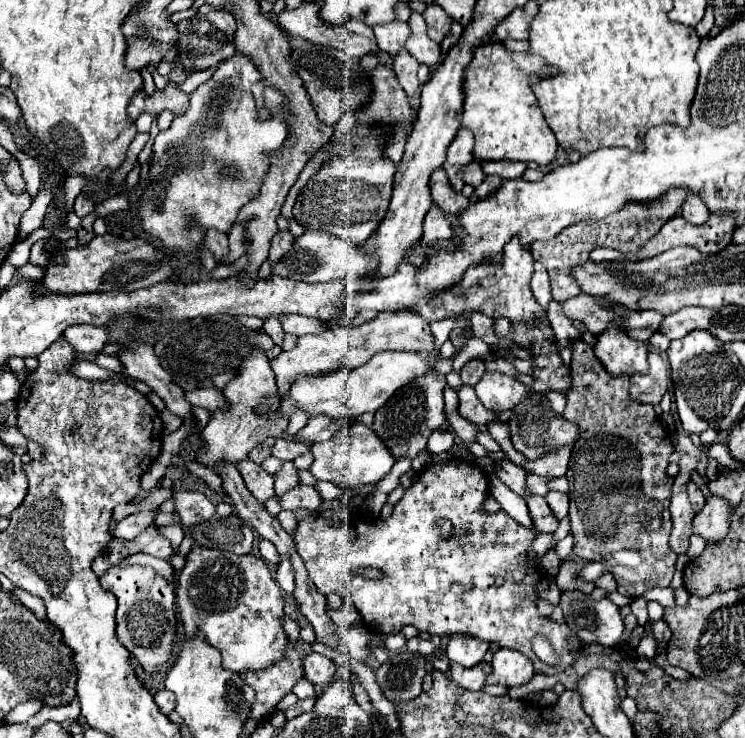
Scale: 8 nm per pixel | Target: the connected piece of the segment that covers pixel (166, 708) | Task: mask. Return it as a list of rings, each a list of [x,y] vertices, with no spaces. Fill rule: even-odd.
[[[159,690],[155,696],[155,704],[159,706],[159,710],[163,714],[169,714],[175,710],[175,694],[169,692],[169,690]]]

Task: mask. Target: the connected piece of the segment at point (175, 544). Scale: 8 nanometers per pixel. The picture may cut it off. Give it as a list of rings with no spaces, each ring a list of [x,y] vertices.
[[[157,526],[159,529],[159,532],[171,542],[171,548],[173,548],[173,552],[177,554],[177,550],[179,550],[179,544],[183,542],[184,534],[182,531],[181,526]]]

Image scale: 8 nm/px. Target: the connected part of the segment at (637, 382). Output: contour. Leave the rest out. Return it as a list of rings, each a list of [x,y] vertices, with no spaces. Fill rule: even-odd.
[[[649,354],[649,372],[647,374],[633,374],[629,394],[639,404],[659,404],[663,394],[667,392],[669,372],[667,362],[661,354]]]

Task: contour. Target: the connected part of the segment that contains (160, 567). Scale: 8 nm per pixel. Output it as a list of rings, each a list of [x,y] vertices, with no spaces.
[[[129,556],[125,558],[125,562],[111,566],[103,576],[99,576],[99,584],[103,590],[111,592],[117,598],[117,636],[119,642],[129,650],[129,654],[147,670],[147,672],[155,672],[165,668],[165,664],[169,664],[173,660],[171,654],[171,646],[175,640],[175,586],[173,586],[173,566],[167,560],[157,562],[155,566],[151,566],[153,562],[143,562],[149,556]]]

